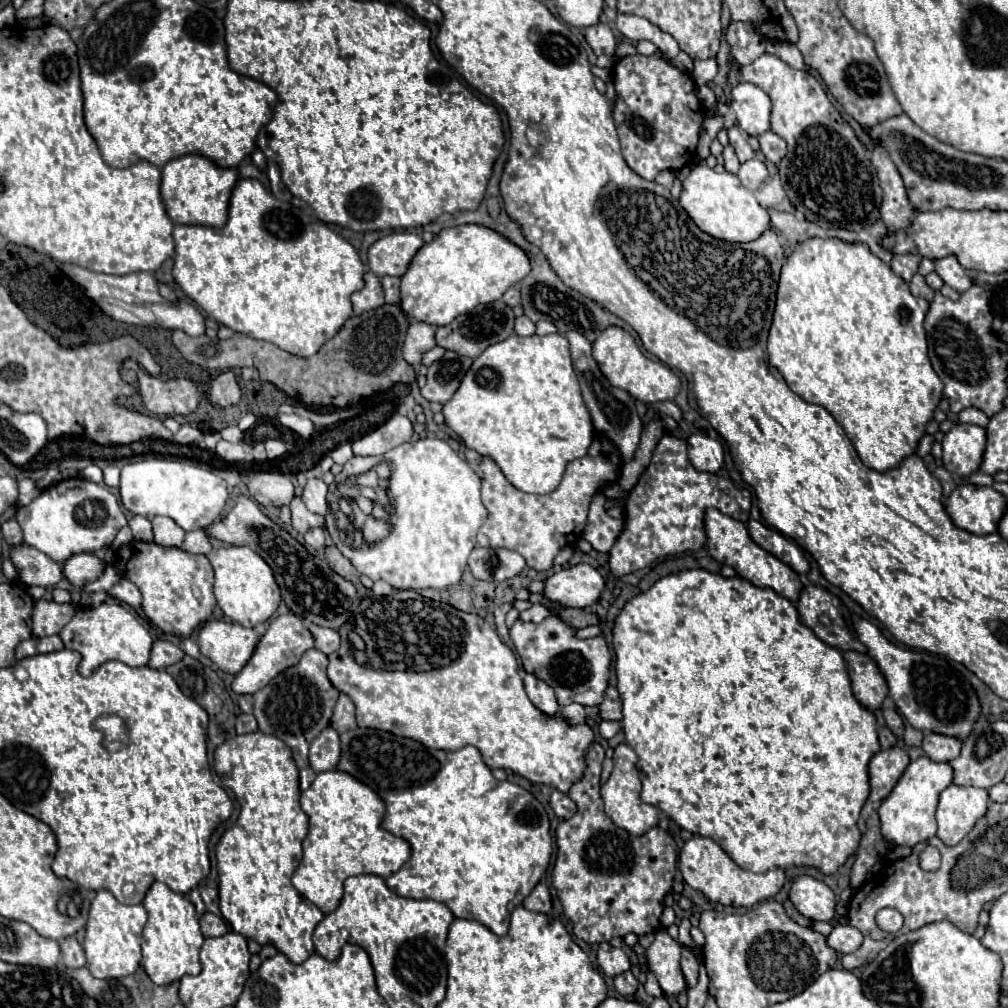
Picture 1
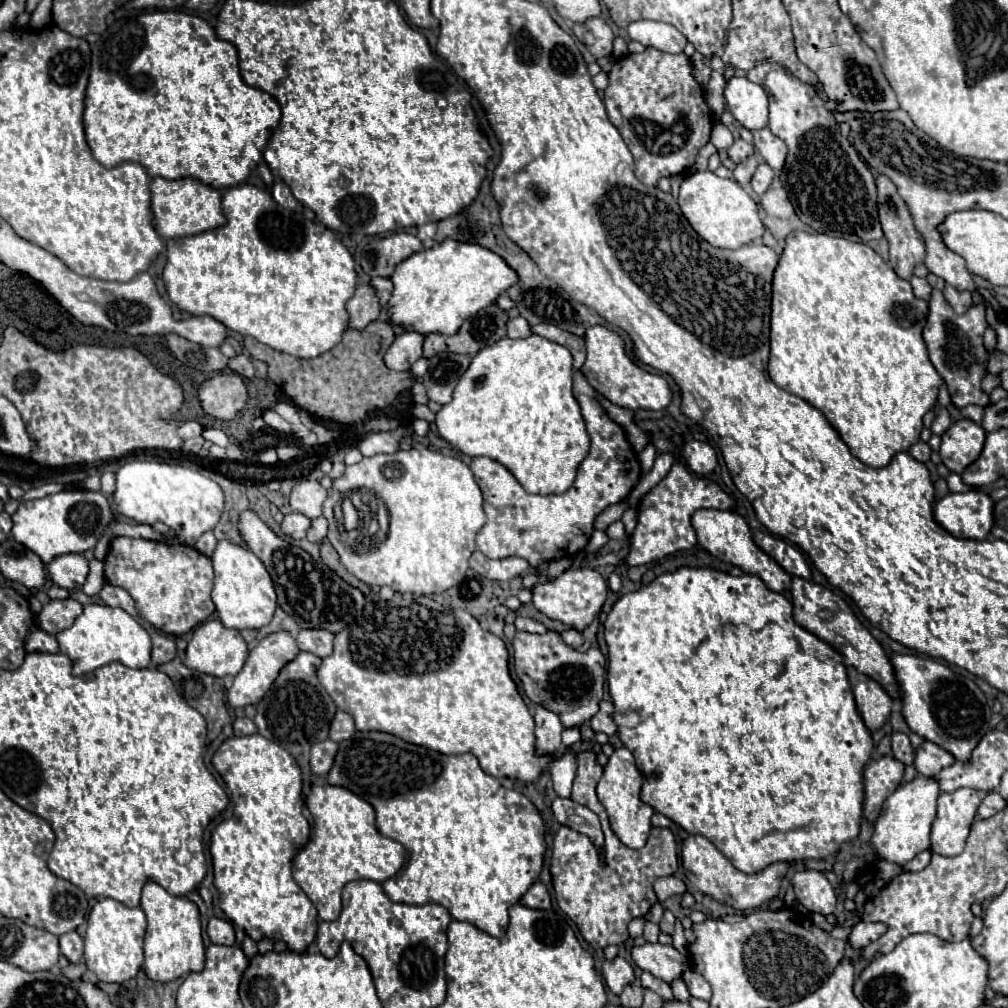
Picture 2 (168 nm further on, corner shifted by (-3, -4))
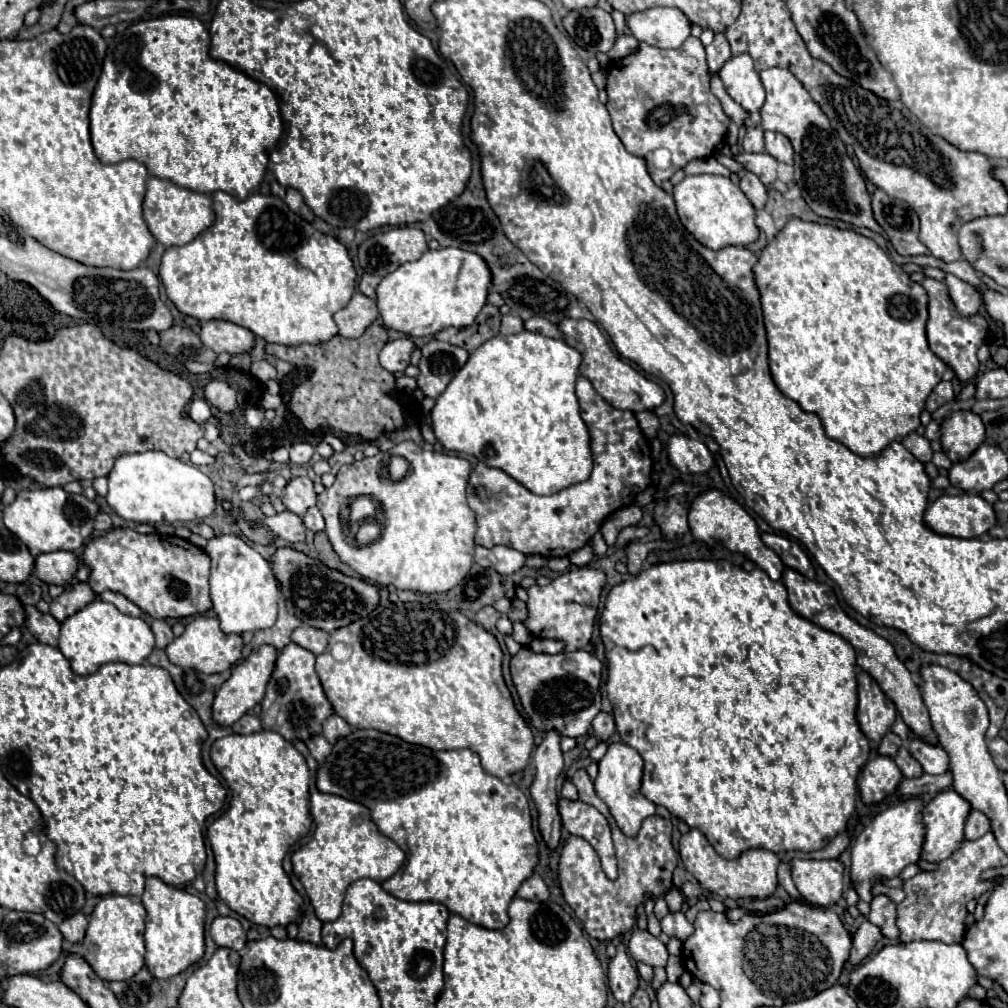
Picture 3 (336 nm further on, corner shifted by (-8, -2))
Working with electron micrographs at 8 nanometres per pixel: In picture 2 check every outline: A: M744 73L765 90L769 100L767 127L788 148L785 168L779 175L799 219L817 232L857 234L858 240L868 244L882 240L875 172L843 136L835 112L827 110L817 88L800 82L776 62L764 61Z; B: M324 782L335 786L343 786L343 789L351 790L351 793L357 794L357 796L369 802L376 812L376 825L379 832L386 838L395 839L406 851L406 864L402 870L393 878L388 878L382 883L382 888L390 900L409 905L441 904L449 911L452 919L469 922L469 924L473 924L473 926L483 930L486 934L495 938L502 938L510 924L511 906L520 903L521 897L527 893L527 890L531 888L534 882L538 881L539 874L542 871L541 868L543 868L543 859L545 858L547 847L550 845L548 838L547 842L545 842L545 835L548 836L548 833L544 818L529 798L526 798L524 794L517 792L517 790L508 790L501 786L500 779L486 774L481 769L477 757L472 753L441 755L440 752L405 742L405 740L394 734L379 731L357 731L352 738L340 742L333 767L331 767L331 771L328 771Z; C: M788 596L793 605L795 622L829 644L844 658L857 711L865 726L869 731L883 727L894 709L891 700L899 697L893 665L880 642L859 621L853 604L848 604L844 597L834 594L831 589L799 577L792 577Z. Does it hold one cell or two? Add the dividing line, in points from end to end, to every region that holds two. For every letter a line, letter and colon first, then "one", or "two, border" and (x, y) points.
A: one
B: one
C: two, border (846, 667), (853, 665), (859, 671), (872, 677), (892, 698)

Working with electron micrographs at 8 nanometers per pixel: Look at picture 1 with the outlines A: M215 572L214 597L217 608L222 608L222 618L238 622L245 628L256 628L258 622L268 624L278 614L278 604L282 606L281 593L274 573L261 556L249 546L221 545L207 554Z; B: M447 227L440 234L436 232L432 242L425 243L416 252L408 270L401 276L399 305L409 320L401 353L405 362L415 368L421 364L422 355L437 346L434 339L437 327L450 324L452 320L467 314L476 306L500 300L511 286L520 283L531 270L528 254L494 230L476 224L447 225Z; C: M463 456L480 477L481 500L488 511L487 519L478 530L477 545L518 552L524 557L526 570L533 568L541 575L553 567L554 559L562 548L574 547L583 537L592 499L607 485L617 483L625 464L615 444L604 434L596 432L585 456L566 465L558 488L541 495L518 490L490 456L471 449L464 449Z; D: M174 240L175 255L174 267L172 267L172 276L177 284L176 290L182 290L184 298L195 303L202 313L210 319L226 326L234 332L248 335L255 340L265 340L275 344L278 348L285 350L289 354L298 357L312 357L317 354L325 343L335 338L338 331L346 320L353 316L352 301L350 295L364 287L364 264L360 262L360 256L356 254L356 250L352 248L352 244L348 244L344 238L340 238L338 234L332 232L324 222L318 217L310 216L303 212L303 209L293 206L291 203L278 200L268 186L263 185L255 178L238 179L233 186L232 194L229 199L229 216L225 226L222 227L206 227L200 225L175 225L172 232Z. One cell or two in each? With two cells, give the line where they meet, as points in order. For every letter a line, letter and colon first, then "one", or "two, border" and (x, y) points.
A: one
B: two, border (409, 320), (413, 318), (417, 321), (430, 323), (436, 327)
C: one
D: one

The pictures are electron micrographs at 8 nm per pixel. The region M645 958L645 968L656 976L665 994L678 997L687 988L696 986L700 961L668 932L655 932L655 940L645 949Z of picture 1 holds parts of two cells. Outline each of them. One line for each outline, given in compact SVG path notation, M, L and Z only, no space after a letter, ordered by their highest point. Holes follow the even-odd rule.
M666 931L655 932L655 940L645 949L645 968L652 972L665 994L678 997L687 991L681 969L682 948Z
M681 945L681 948L682 974L684 974L686 987L692 988L693 986L696 986L696 982L698 982L698 969L700 961L694 956L693 952L691 952L687 946Z

